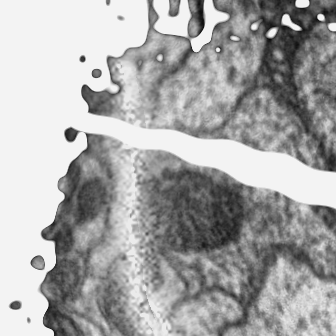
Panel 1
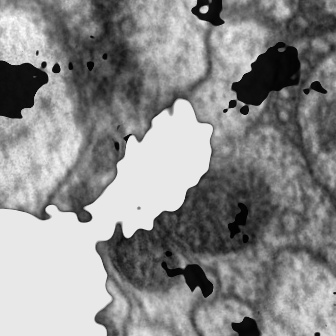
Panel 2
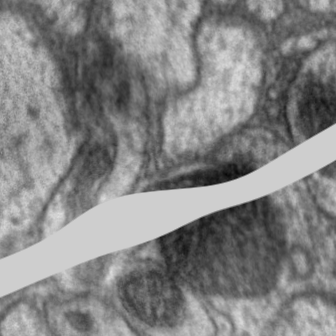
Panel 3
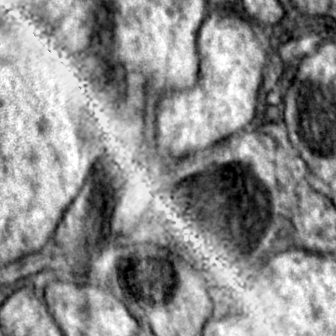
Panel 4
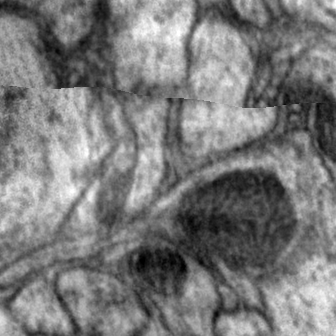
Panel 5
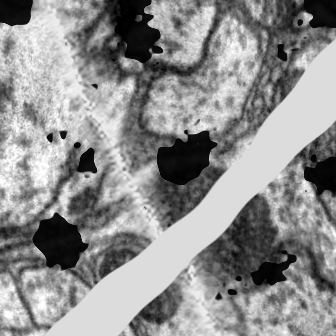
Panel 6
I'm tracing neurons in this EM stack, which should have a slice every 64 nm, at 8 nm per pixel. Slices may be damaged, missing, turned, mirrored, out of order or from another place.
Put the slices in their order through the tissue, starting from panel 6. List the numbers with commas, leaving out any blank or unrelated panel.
6, 5, 4, 3, 2, 1

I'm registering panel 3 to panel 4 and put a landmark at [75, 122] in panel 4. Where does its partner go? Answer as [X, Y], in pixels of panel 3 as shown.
[62, 104]

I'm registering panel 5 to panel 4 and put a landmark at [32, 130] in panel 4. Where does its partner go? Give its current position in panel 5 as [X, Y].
[43, 124]

